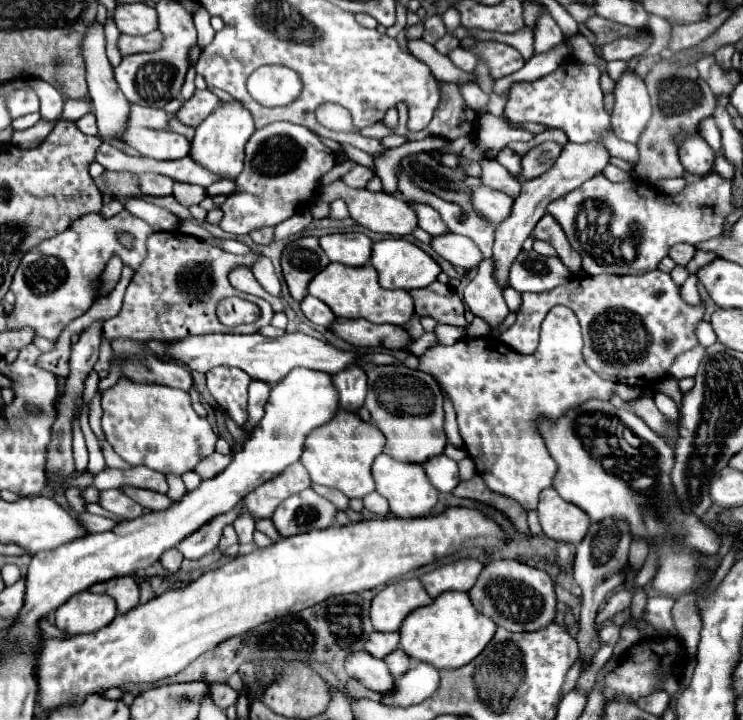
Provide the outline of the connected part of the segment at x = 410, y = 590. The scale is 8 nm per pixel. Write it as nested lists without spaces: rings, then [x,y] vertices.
[[[414,578],[398,580],[376,592],[370,604],[370,620],[378,632],[394,632],[402,620],[420,606],[430,604],[432,598],[424,592],[422,584]]]

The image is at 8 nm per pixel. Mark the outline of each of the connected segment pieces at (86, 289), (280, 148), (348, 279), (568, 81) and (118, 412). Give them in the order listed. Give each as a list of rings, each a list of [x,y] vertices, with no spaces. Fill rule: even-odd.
[[[122,210],[110,220],[104,220],[100,214],[84,214],[58,236],[44,240],[44,244],[32,248],[22,258],[10,286],[16,296],[16,302],[12,306],[12,312],[6,314],[6,328],[22,330],[28,326],[34,330],[36,336],[56,340],[72,320],[86,312],[76,308],[88,306],[92,302],[90,282],[104,270],[110,256],[118,254],[122,262],[130,264],[134,270],[140,266],[146,256],[144,240],[148,232],[152,232],[148,224],[132,216],[128,210]],[[118,232],[130,232],[130,236],[134,236],[134,250],[120,244]]]
[[[276,122],[256,130],[246,144],[244,170],[236,178],[238,192],[228,196],[222,204],[224,218],[220,228],[232,234],[248,234],[256,228],[280,224],[300,208],[300,202],[306,202],[312,196],[316,180],[334,164],[334,152],[304,126]]]
[[[330,262],[318,276],[314,276],[308,282],[308,294],[316,296],[324,304],[330,306],[330,310],[336,316],[342,318],[364,318],[374,324],[406,324],[414,314],[414,302],[412,296],[406,290],[386,290],[378,284],[376,270],[370,264],[364,266],[344,266]]]
[[[568,58],[556,72],[538,78],[534,82],[518,82],[510,90],[508,104],[504,108],[504,116],[510,122],[538,122],[546,126],[558,126],[568,134],[570,142],[590,142],[602,140],[608,144],[610,156],[618,156],[630,162],[634,168],[638,166],[638,148],[628,144],[610,132],[610,116],[602,106],[602,90],[598,84],[596,66],[582,64],[576,58]]]
[[[118,380],[112,388],[102,394],[102,430],[112,444],[114,452],[124,458],[132,466],[148,466],[162,474],[184,474],[194,470],[194,466],[214,452],[214,444],[218,436],[214,436],[212,426],[206,418],[200,418],[194,408],[190,394],[178,388],[168,386],[150,386],[150,384],[136,384],[130,380]]]

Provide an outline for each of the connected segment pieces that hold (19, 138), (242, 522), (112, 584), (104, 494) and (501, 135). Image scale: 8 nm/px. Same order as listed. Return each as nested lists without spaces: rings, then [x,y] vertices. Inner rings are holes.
[[[40,120],[36,126],[26,130],[14,131],[12,142],[20,148],[30,149],[36,148],[44,136],[48,136],[48,132],[54,128],[54,124],[44,124],[44,120]]]
[[[248,514],[240,516],[240,518],[234,522],[234,530],[236,530],[236,534],[238,534],[238,542],[240,542],[240,544],[248,544],[248,542],[252,542],[254,520],[252,520]]]
[[[122,576],[120,580],[108,580],[102,584],[94,584],[92,590],[110,594],[116,600],[118,612],[122,614],[138,606],[138,600],[140,600],[140,586],[132,576]]]
[[[102,490],[98,504],[124,520],[134,520],[144,514],[144,508],[130,496],[126,496],[122,490]]]
[[[482,114],[480,116],[480,134],[478,134],[478,146],[482,152],[496,156],[508,142],[516,140],[532,140],[532,132],[522,128],[512,128],[504,118]]]

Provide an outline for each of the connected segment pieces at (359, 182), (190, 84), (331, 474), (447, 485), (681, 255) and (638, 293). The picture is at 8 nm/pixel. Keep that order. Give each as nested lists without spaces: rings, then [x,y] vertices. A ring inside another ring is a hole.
[[[356,164],[356,166],[352,166],[352,168],[342,176],[342,182],[348,184],[350,188],[364,188],[366,182],[368,182],[372,176],[374,176],[374,174],[372,174],[368,168]]]
[[[192,64],[192,68],[190,68],[188,74],[186,74],[186,82],[184,82],[184,86],[182,86],[182,92],[180,92],[180,98],[182,98],[182,100],[188,100],[188,98],[194,94],[194,90],[196,90],[196,86],[194,86],[194,76],[196,76],[196,68],[194,68],[194,64]]]
[[[338,410],[338,414],[330,422],[308,434],[302,464],[306,466],[314,484],[336,488],[348,498],[364,498],[366,494],[374,492],[370,466],[374,458],[382,452],[384,442],[384,434],[372,422],[362,422],[358,414]]]
[[[444,454],[430,458],[428,462],[422,464],[422,468],[426,470],[426,476],[428,476],[430,484],[438,492],[452,492],[460,482],[458,464],[454,460],[450,460],[448,456],[444,456]]]
[[[674,244],[674,246],[670,248],[670,254],[668,254],[668,256],[670,256],[676,264],[686,266],[686,264],[692,260],[694,252],[696,252],[696,248],[694,248],[692,244]]]
[[[652,270],[640,276],[574,276],[570,284],[564,284],[560,288],[554,288],[552,292],[540,292],[540,294],[522,294],[522,308],[516,312],[516,322],[500,334],[500,340],[508,344],[512,350],[520,354],[534,354],[538,348],[538,334],[540,334],[540,324],[544,316],[550,312],[552,306],[564,304],[580,320],[582,326],[582,336],[584,336],[584,360],[586,364],[604,380],[628,384],[628,386],[654,386],[660,380],[670,376],[670,366],[674,364],[676,356],[692,350],[698,346],[696,338],[696,326],[702,322],[706,306],[704,302],[698,304],[688,304],[680,296],[680,286],[670,278],[670,274]]]

